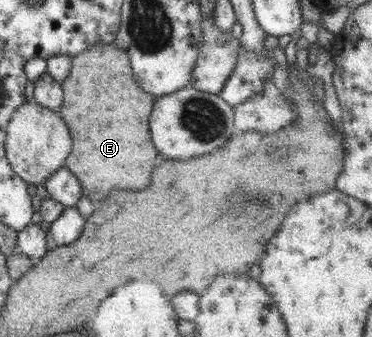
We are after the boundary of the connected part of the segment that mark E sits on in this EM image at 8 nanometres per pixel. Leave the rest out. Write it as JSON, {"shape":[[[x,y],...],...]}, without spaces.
{"shape":[[[96,44],[90,49],[72,57],[72,69],[62,82],[64,92],[61,117],[65,119],[71,137],[73,151],[65,160],[65,167],[77,175],[81,181],[82,196],[99,204],[99,199],[107,197],[113,189],[145,189],[151,183],[151,171],[157,161],[157,149],[149,139],[149,115],[153,109],[153,97],[139,89],[133,81],[133,71],[128,53],[112,44]]]}

